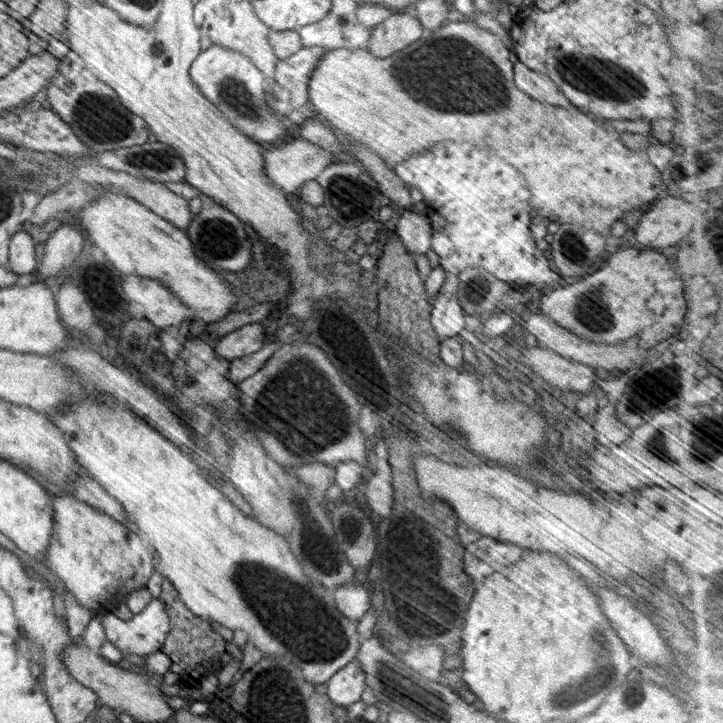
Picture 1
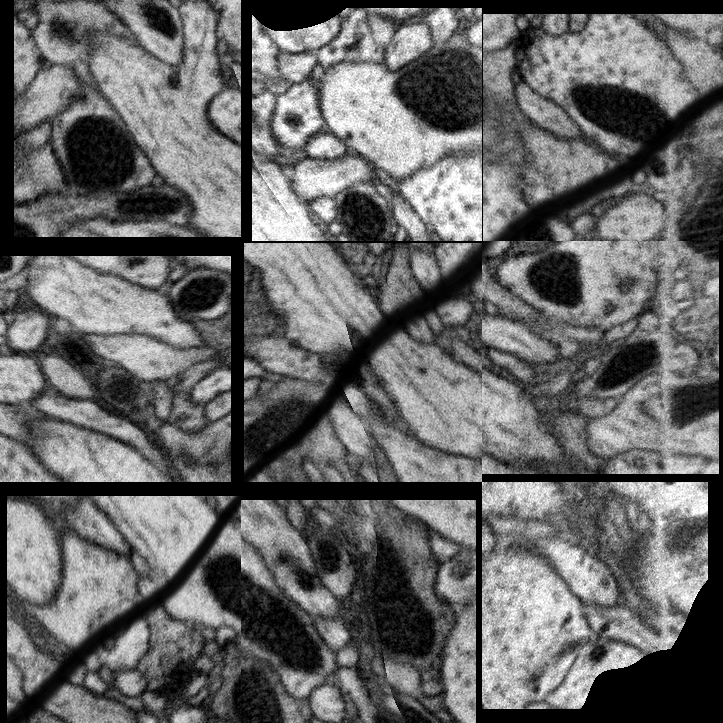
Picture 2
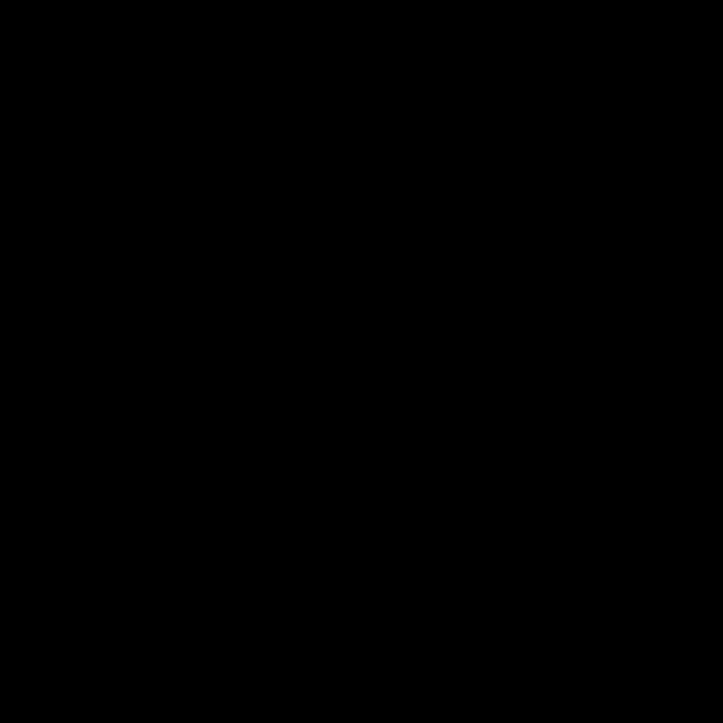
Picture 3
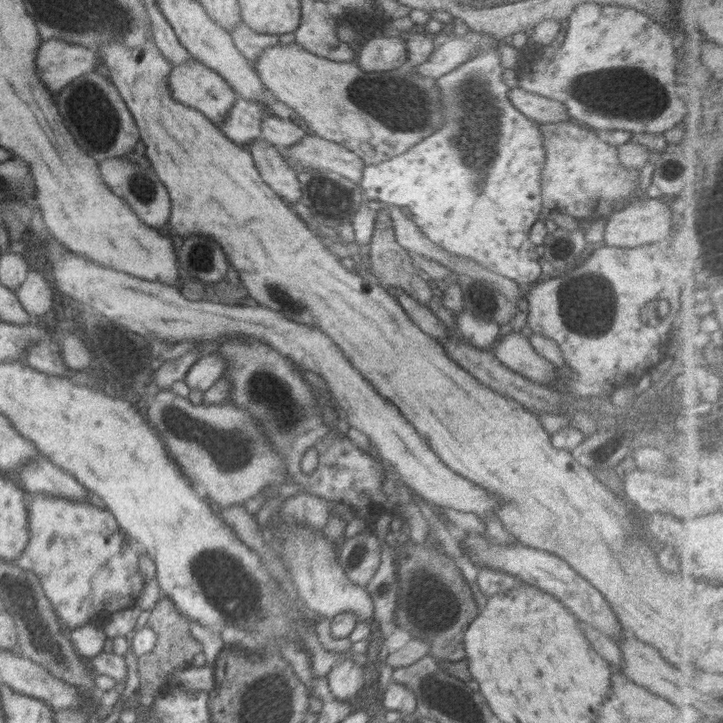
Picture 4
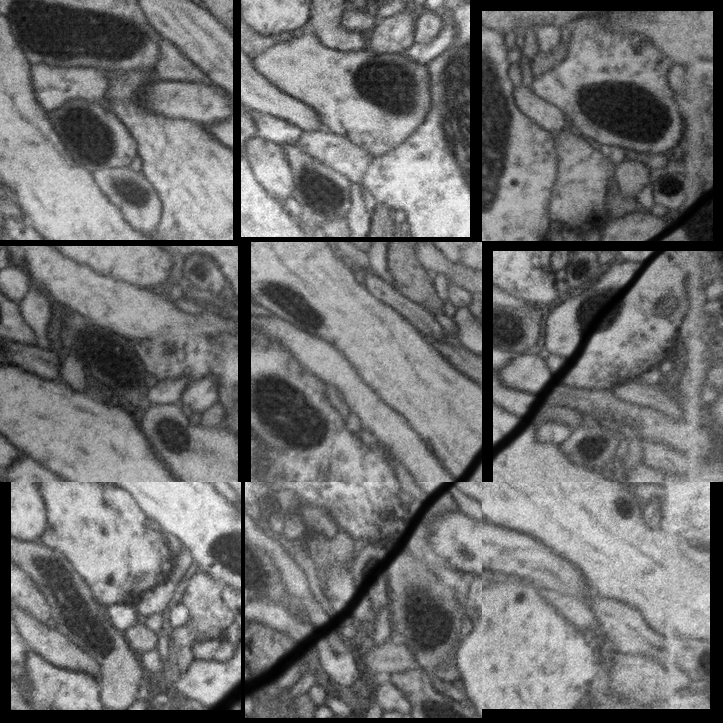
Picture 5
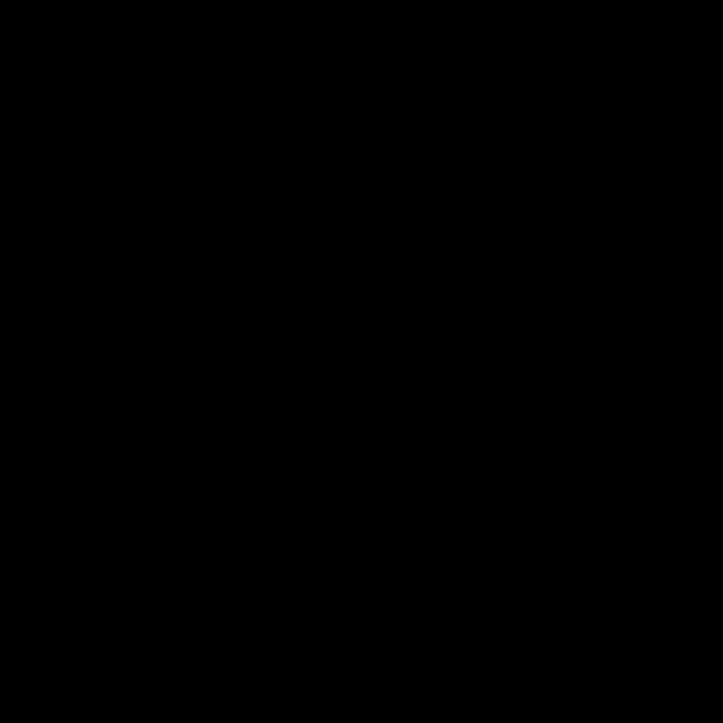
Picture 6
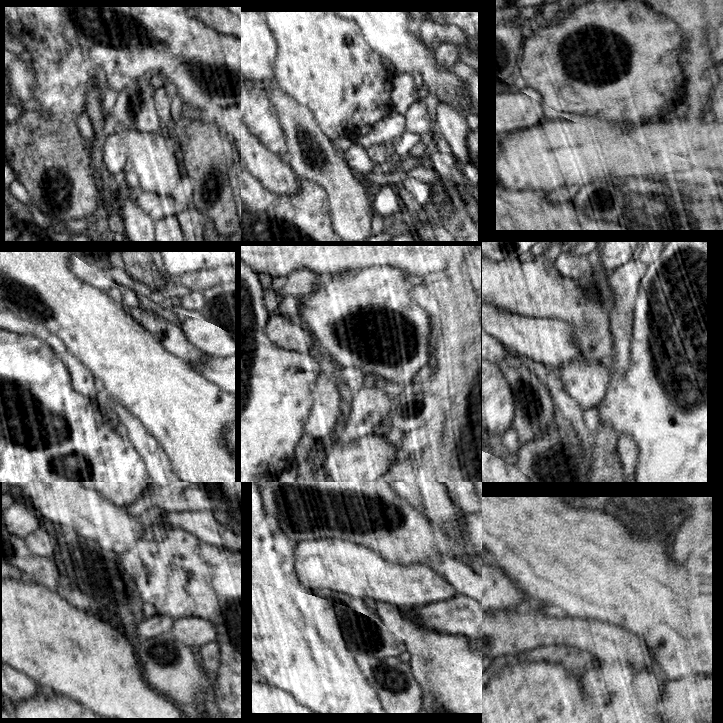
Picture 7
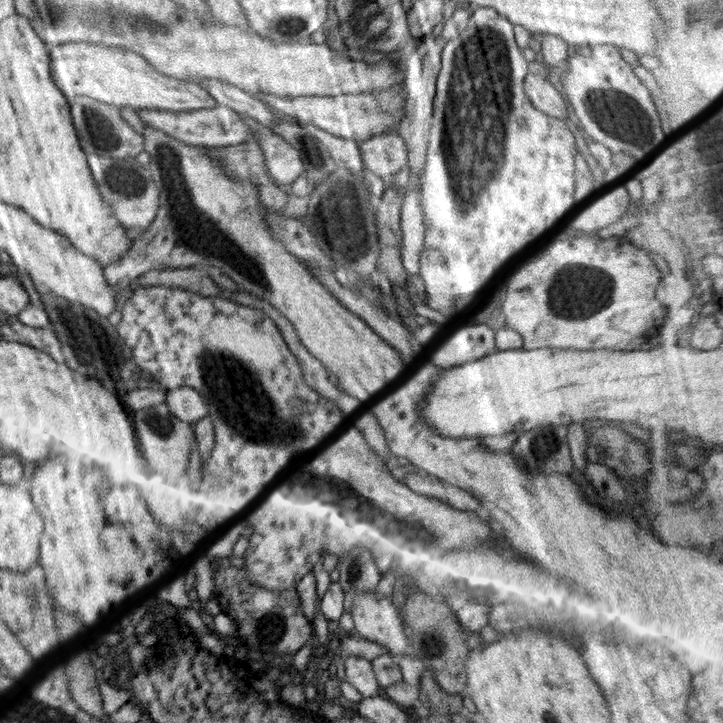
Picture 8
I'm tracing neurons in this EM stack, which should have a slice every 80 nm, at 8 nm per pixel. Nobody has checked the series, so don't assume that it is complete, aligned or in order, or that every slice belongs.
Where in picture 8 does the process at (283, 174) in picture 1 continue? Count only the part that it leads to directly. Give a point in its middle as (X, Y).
(386, 155)

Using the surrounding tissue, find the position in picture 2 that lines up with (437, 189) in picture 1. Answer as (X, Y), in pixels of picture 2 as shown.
(450, 220)

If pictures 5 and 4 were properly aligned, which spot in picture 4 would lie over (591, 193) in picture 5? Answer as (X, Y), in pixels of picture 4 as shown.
(589, 179)

